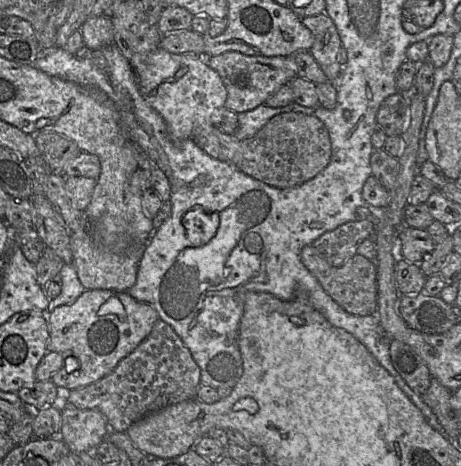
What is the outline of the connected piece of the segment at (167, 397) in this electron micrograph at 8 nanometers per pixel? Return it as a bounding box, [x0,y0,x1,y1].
[66,318,200,432]

